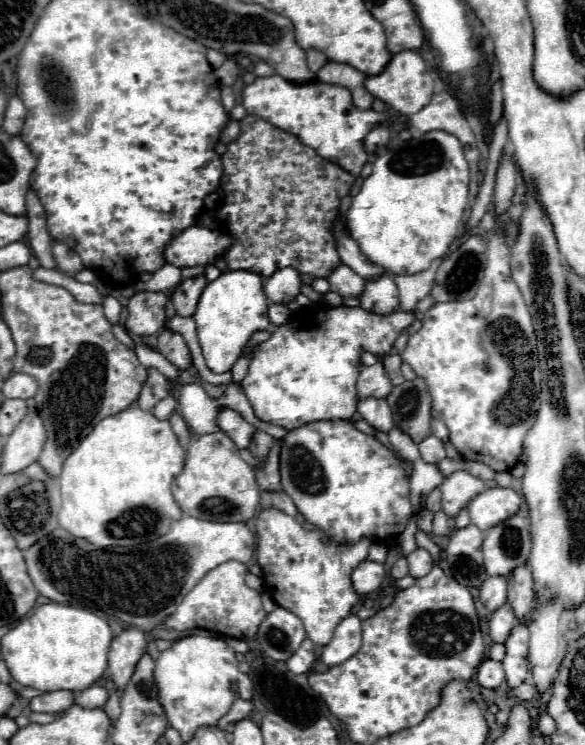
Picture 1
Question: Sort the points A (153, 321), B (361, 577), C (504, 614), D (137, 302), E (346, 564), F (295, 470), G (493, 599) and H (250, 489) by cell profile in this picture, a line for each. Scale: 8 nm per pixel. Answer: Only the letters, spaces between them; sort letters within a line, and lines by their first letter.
A D
B
C
E
F
G
H

